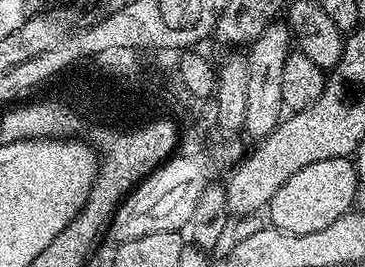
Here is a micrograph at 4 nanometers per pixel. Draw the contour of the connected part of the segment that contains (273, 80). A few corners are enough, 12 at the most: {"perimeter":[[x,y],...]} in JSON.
{"perimeter":[[278,19],[247,49],[243,133],[283,120],[293,34]]}

